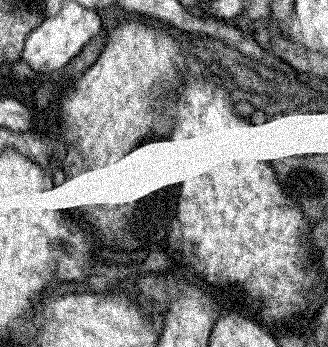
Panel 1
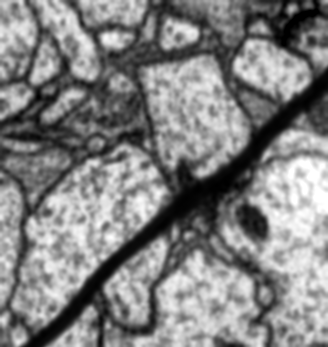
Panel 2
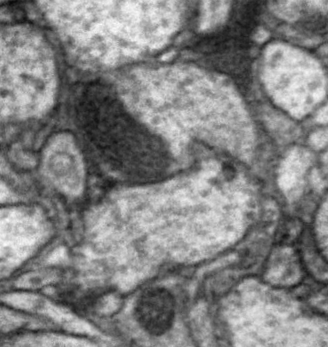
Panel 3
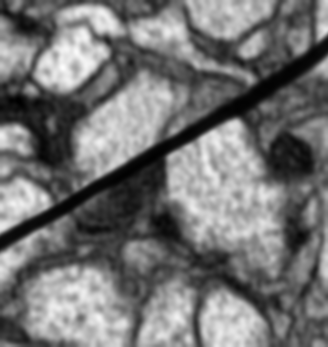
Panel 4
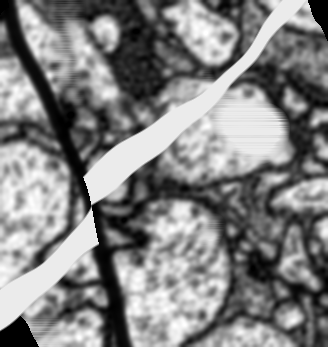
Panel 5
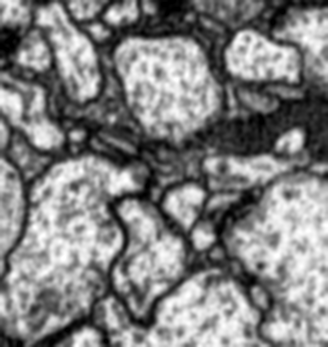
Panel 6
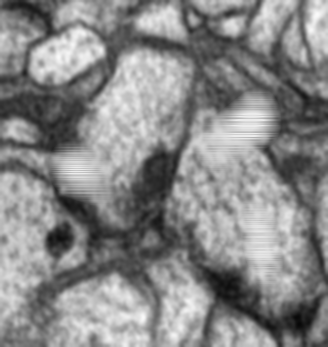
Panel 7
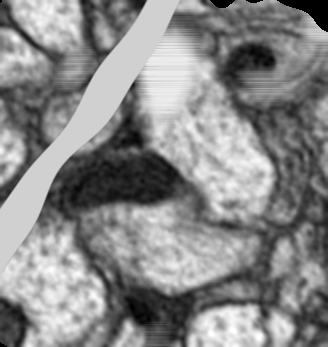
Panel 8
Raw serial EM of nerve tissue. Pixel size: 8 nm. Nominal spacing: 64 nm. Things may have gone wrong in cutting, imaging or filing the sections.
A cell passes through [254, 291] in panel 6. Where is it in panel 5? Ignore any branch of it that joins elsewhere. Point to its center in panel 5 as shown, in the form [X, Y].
[3, 133]

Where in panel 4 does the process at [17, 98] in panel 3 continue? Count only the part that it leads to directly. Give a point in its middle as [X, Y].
[79, 307]

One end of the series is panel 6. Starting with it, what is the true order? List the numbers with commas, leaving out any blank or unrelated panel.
6, 5, 2, 7, 1, 4, 8, 3

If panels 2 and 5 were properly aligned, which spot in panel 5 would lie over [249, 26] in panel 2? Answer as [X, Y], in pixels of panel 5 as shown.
[249, 27]

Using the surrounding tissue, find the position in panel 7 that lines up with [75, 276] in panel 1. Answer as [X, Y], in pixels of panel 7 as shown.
[72, 266]

